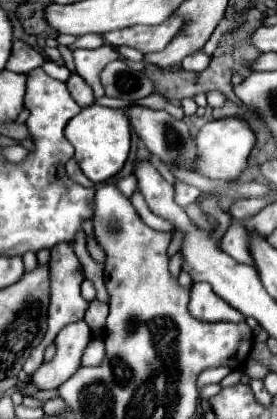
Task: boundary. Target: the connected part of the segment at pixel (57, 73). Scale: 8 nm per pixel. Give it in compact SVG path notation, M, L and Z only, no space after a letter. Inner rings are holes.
M47 60L41 68L43 68L51 78L61 80L61 82L67 82L67 80L69 80L69 76L71 76L71 72L69 72L65 66L57 66L57 64L55 64L55 62L51 62L51 60Z

